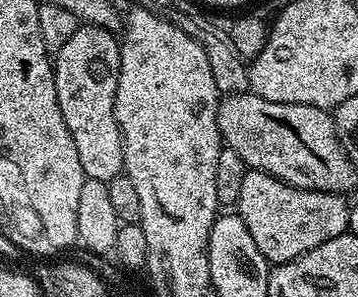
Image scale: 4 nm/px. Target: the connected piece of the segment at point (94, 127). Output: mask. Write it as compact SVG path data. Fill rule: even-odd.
M82 24L72 34L72 38L56 51L52 63L54 81L56 82L56 98L60 102L60 114L72 134L72 142L76 142L76 154L80 154L80 166L88 180L104 180L123 175L124 146L122 131L116 122L116 86L120 70L120 40L109 28L101 28L95 24Z

